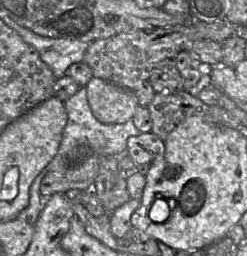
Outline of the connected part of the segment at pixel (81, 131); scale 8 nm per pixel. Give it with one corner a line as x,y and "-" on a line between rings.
81,86
72,97
63,103
67,112
68,120
63,131
59,149
52,161
38,175
47,175
47,173
57,170
66,155
73,148
80,145
88,145
99,156
117,156
126,154
127,139
141,134
133,124
132,120
128,121
127,125
122,129
120,129
120,127
108,127
107,124
98,121
90,108
85,87

